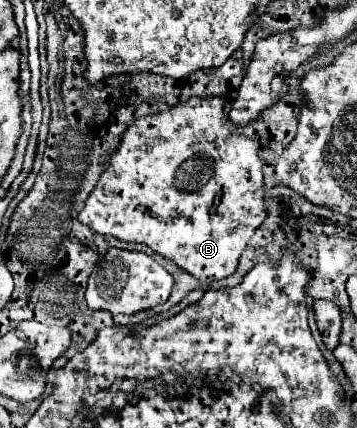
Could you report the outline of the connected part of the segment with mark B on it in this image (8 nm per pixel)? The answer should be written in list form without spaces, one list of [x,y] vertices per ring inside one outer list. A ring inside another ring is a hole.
[[[193,97],[175,105],[171,111],[141,117],[141,121],[129,125],[117,153],[111,157],[109,169],[101,175],[95,191],[89,195],[79,221],[101,235],[113,235],[129,243],[143,243],[199,281],[211,283],[233,275],[243,249],[249,245],[249,239],[267,213],[263,201],[261,161],[257,155],[259,145],[231,127],[231,123],[223,121],[225,113],[221,97]],[[225,191],[227,211],[211,215],[217,195],[221,199]]]

